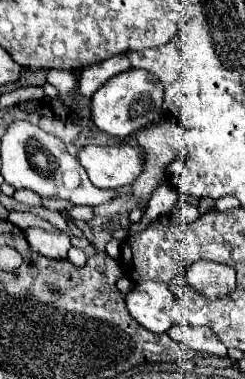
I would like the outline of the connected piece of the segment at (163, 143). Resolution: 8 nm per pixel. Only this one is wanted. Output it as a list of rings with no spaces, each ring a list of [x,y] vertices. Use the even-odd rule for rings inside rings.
[[[174,121],[150,125],[138,131],[138,145],[146,151],[146,165],[140,179],[136,179],[132,191],[142,201],[142,205],[146,205],[150,193],[164,181],[166,165],[186,153],[180,135],[182,127]]]

